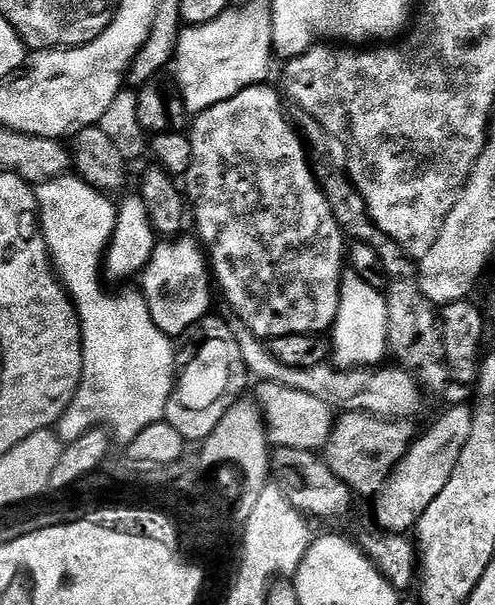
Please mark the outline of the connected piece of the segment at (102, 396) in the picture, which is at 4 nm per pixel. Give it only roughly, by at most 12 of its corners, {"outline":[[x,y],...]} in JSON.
{"outline":[[73,174],[36,189],[81,322],[81,384],[55,431],[128,442],[179,371],[144,295],[105,292],[118,205]]}

